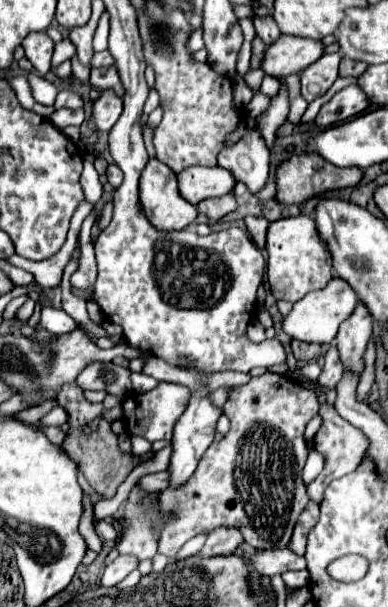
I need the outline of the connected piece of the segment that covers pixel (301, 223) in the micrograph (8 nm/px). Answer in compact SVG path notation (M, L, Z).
M299 215L299 217L287 217L273 221L267 231L267 243L265 243L269 261L267 261L267 277L269 287L275 299L283 299L289 303L295 303L303 299L309 291L323 289L327 281L331 279L331 261L325 245L317 237L315 225L311 217Z

